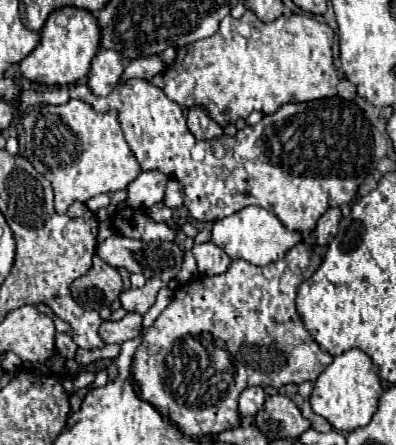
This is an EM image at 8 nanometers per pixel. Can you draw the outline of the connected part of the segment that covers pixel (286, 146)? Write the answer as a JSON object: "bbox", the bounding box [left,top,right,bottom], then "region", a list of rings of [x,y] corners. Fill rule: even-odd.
{"bbox":[20,79,373,233],"region":[[[129,79],[117,89],[113,89],[113,93],[109,93],[107,97],[93,95],[93,91],[85,81],[73,85],[59,85],[45,91],[23,89],[20,108],[24,111],[30,106],[39,104],[63,105],[69,99],[81,99],[89,103],[95,111],[117,109],[125,139],[131,151],[135,153],[141,169],[143,171],[157,169],[163,175],[177,179],[183,187],[185,207],[189,209],[191,217],[197,221],[217,221],[241,211],[243,207],[257,205],[273,211],[289,231],[311,233],[317,225],[317,219],[329,207],[339,207],[355,201],[359,185],[363,183],[365,175],[371,171],[373,165],[371,125],[363,115],[363,111],[353,101],[343,101],[341,97],[329,97],[311,103],[287,103],[277,113],[265,115],[257,125],[247,125],[245,129],[237,131],[235,137],[221,135],[219,141],[215,141],[214,144],[213,141],[197,141],[185,125],[185,113],[181,105],[165,97],[165,93],[159,87],[155,87],[145,79]],[[197,147],[201,149],[199,155],[195,155]]]}

